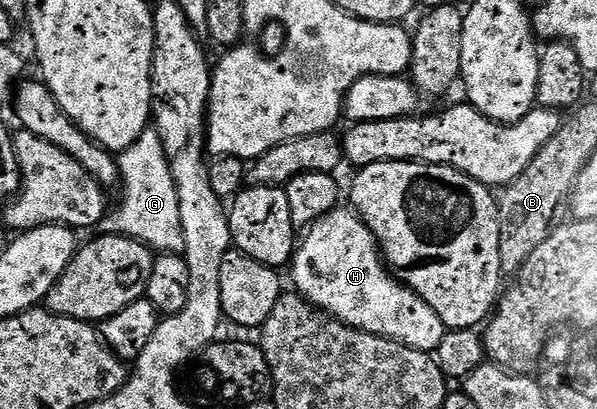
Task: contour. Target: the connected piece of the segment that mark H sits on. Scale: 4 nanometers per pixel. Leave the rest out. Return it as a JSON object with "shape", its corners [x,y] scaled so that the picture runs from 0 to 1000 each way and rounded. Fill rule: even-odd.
{"shape":[[[575,511],[554,513],[506,575],[484,643],[487,689],[494,697],[489,699],[492,716],[501,719],[513,738],[521,738],[534,758],[558,770],[581,797],[670,836],[673,846],[683,846],[693,856],[727,861],[739,841],[742,824],[749,819],[749,800],[735,780],[732,763],[725,763],[725,753],[719,753],[719,743],[705,733],[702,719],[675,697],[667,677],[658,675],[657,663],[645,648],[635,594],[628,589],[621,562],[610,548],[606,533],[595,521],[593,511]]]}

